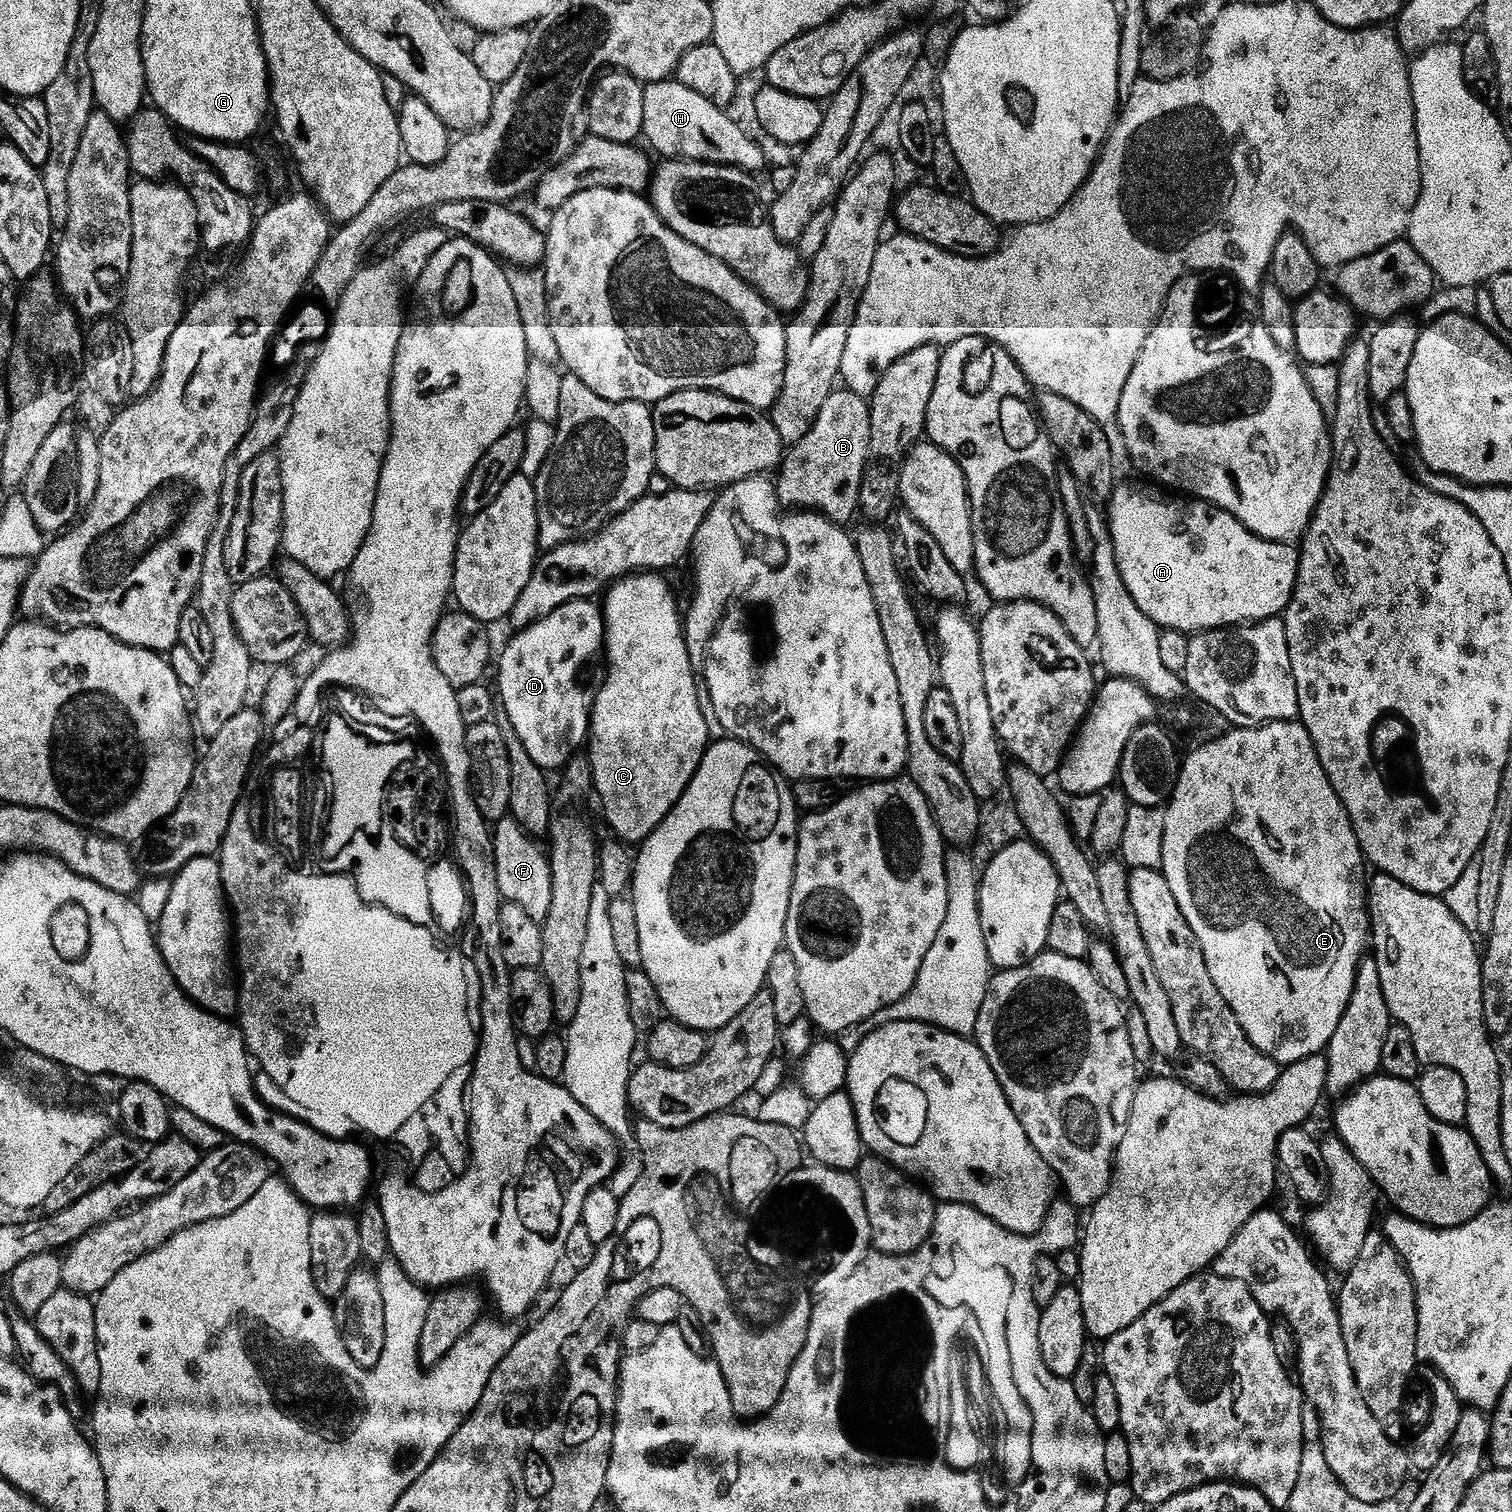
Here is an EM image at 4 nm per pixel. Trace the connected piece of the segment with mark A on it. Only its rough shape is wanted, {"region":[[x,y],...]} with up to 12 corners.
{"region":[[1121,483],[1106,505],[1138,610],[1195,634],[1274,620],[1292,544]]}

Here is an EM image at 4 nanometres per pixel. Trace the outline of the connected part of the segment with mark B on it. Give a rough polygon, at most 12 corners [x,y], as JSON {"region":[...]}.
{"region":[[826,398],[778,469],[788,510],[860,512],[869,401]]}

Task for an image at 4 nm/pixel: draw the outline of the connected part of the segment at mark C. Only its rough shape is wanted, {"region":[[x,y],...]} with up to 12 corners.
{"region":[[664,579],[602,600],[586,755],[615,839],[643,844],[710,747]]}

